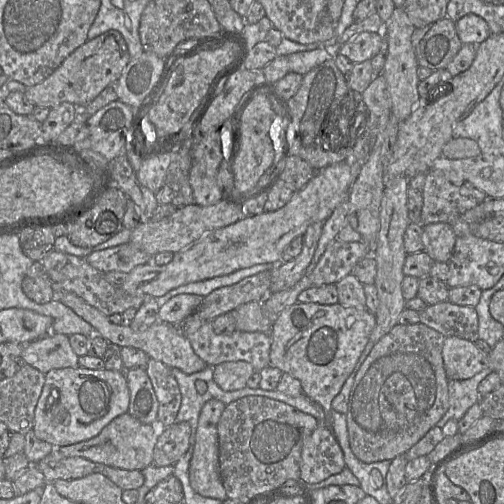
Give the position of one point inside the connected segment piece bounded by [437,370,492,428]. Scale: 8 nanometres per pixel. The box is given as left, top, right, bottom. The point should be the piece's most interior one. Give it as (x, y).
(463, 394)

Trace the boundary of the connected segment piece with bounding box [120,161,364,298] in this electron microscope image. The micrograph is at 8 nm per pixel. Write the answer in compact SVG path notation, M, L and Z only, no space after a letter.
M343 161L316 171L311 180L299 191L296 191L284 207L273 212L263 211L261 214L247 216L231 225L212 230L190 246L175 252L172 260L166 265L156 265L152 257L147 263L133 268L120 287L124 292L132 296L153 296L158 298L170 290L188 283L227 275L256 264L281 263L282 253L293 239L302 237L310 225L316 222L324 223L341 203L348 200L351 188L363 164L364 161L356 161L354 164L347 164Z

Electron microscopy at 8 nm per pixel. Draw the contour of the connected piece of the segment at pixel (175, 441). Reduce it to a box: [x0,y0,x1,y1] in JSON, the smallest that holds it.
[153,422,191,465]

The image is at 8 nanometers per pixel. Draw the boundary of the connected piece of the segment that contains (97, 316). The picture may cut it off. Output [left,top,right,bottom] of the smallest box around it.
[56,291,207,374]

